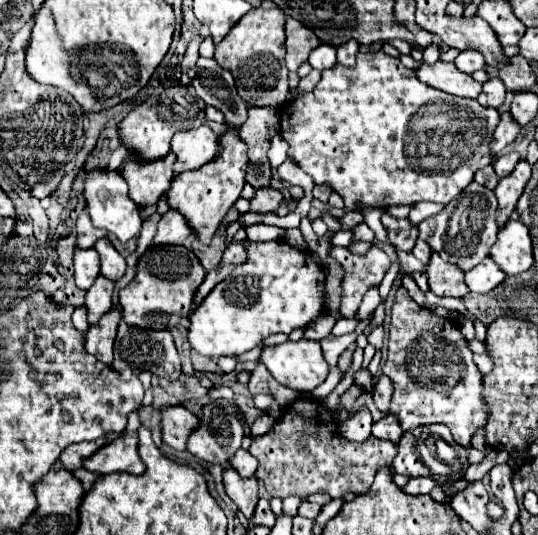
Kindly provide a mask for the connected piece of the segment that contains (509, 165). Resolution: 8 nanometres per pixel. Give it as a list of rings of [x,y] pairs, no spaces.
[[[507,153],[507,155],[497,157],[497,159],[495,159],[495,163],[493,163],[497,177],[501,179],[501,177],[509,175],[509,173],[515,169],[515,165],[517,165],[517,161],[519,161],[519,159],[521,159],[521,157],[519,157],[519,153]]]

